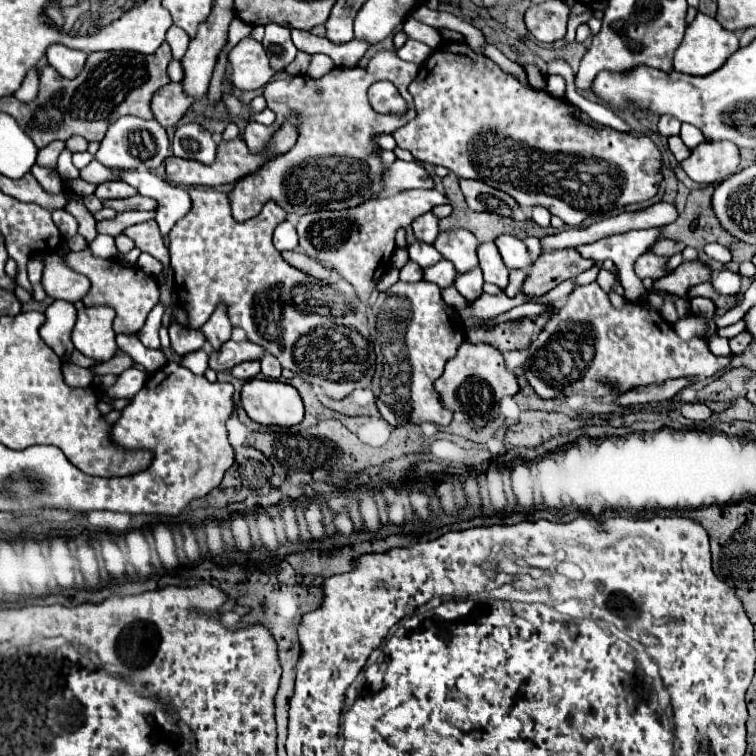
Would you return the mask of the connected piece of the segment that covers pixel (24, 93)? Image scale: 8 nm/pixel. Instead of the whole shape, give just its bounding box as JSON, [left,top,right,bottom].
[14,68,39,102]

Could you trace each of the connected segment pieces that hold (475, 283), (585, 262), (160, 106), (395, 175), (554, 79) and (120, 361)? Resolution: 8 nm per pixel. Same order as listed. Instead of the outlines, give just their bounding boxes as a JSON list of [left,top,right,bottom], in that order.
[[454,268,482,300],[522,250,594,296],[150,82,194,128],[384,160,434,192],[548,76,566,96],[92,350,136,374]]

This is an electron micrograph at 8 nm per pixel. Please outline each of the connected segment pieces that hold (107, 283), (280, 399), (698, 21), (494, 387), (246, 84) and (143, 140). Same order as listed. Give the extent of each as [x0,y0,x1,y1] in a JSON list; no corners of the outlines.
[[66,248,160,334],[242,380,304,426],[674,11,740,76],[436,342,518,428],[228,38,276,90],[96,116,170,170]]

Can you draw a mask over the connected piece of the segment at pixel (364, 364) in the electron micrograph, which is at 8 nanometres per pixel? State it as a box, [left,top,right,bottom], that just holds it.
[168,188,376,400]

